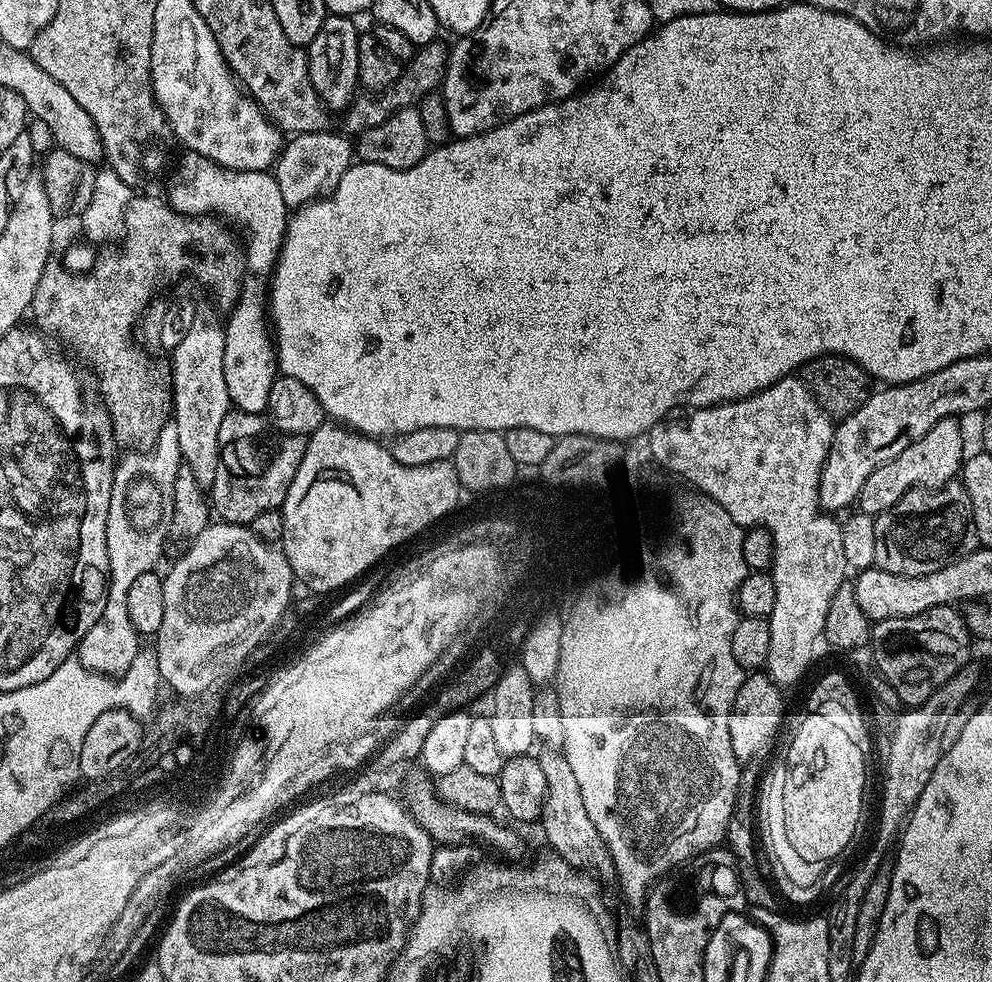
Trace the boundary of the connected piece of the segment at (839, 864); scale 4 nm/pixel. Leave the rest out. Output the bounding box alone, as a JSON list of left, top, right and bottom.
[758,758,849,904]

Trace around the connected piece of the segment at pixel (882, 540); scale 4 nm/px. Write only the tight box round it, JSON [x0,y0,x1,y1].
[875,482,976,574]

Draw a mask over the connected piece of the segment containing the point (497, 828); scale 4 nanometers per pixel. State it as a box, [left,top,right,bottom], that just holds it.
[402,780,527,862]

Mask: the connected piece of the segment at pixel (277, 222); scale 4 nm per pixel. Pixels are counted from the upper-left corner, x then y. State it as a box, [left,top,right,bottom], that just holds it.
[166,151,290,277]

